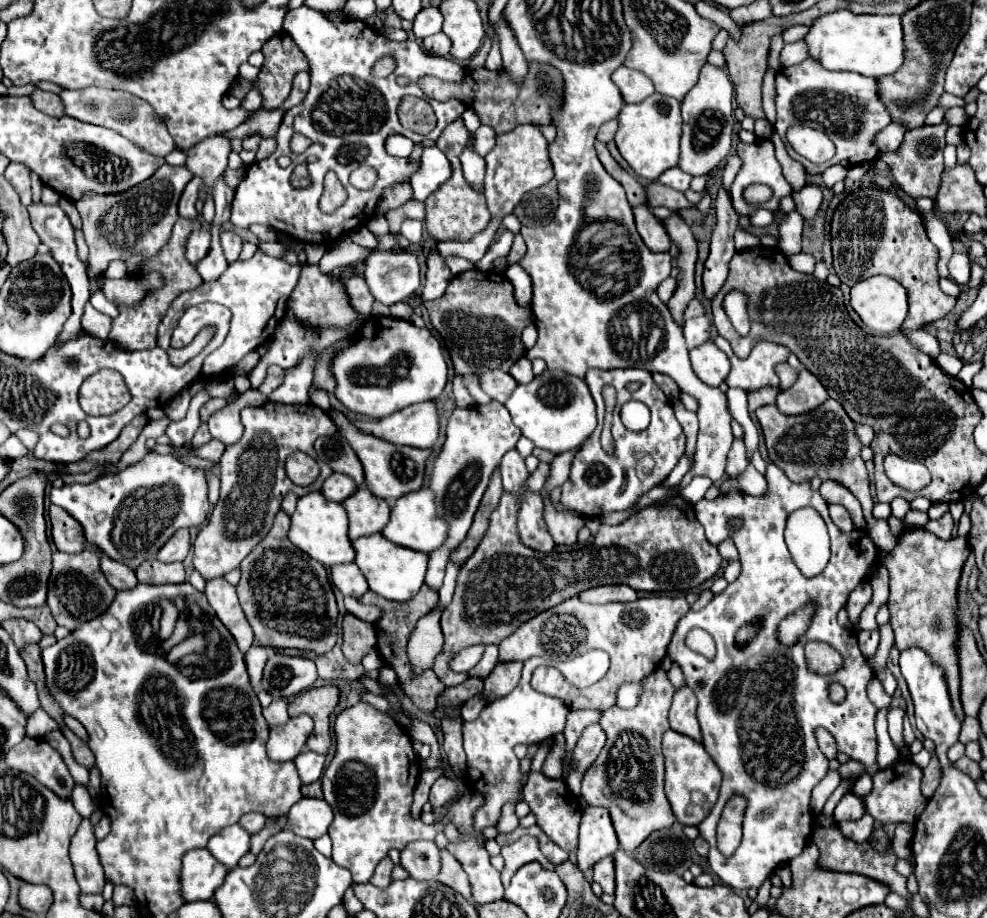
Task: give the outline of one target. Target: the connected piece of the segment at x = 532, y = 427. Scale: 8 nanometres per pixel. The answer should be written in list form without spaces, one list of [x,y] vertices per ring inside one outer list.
[[[546,369],[528,385],[518,385],[504,407],[510,411],[514,425],[536,447],[552,451],[554,455],[580,447],[596,429],[596,405],[586,383],[566,371]]]

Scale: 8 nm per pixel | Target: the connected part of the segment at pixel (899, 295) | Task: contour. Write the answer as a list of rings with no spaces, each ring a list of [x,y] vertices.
[[[880,275],[858,281],[850,291],[850,305],[860,315],[862,323],[880,335],[900,331],[908,313],[904,287]]]

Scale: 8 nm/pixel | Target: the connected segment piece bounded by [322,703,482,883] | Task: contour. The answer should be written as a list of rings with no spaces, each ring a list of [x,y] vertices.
[[[358,703],[338,713],[334,735],[336,755],[322,775],[324,799],[334,811],[328,835],[332,839],[332,859],[352,873],[354,883],[368,883],[374,867],[386,857],[388,849],[404,849],[404,845],[416,839],[432,841],[449,822],[453,822],[459,832],[474,833],[472,811],[482,805],[482,795],[474,791],[454,800],[439,824],[426,825],[410,817],[420,759],[412,749],[410,737],[392,717],[372,705]]]

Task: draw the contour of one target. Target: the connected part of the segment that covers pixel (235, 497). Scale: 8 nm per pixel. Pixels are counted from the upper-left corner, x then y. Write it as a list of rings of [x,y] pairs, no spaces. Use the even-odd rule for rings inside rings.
[[[264,403],[260,407],[246,407],[242,411],[244,437],[240,443],[226,447],[220,459],[220,499],[214,511],[194,541],[194,569],[206,579],[224,577],[228,571],[236,569],[240,561],[258,545],[260,539],[272,527],[274,515],[280,511],[280,503],[288,491],[296,495],[306,495],[318,491],[332,469],[320,463],[320,477],[308,487],[296,487],[286,477],[286,459],[294,451],[302,451],[316,459],[314,441],[322,435],[336,433],[332,417],[314,405],[280,405]]]

